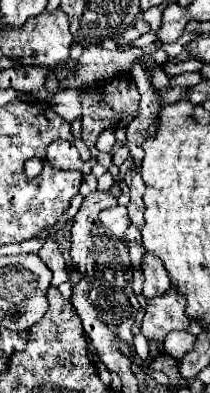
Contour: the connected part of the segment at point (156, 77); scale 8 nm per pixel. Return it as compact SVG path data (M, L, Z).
M151 68L151 85L154 89L168 87L171 77L162 72L162 68Z

